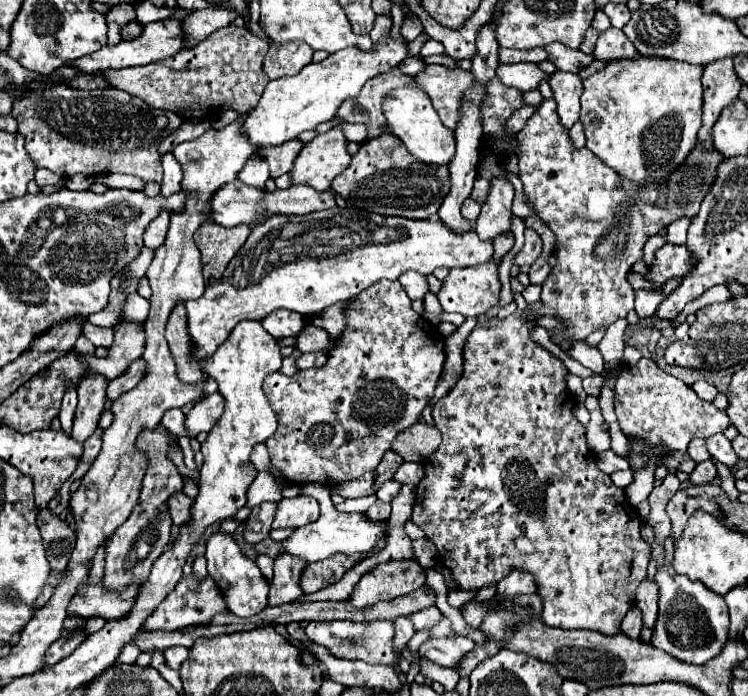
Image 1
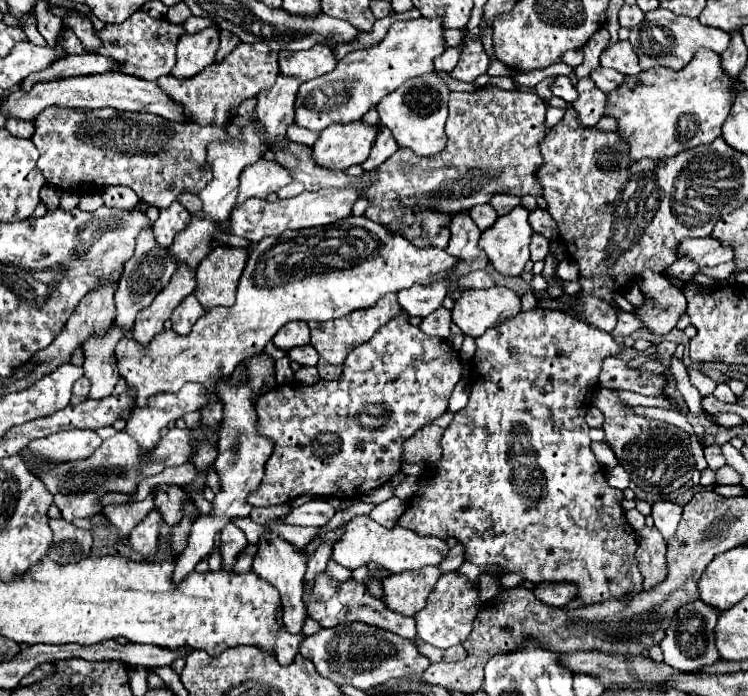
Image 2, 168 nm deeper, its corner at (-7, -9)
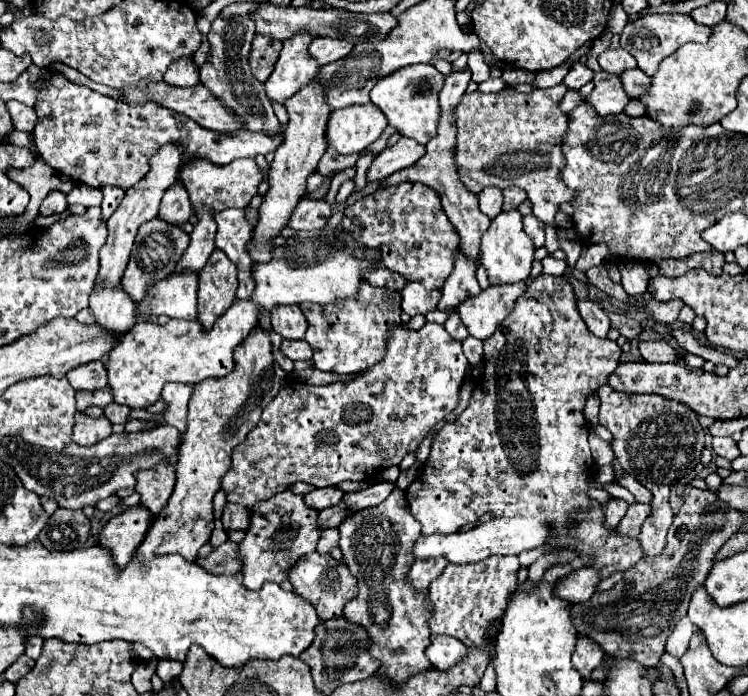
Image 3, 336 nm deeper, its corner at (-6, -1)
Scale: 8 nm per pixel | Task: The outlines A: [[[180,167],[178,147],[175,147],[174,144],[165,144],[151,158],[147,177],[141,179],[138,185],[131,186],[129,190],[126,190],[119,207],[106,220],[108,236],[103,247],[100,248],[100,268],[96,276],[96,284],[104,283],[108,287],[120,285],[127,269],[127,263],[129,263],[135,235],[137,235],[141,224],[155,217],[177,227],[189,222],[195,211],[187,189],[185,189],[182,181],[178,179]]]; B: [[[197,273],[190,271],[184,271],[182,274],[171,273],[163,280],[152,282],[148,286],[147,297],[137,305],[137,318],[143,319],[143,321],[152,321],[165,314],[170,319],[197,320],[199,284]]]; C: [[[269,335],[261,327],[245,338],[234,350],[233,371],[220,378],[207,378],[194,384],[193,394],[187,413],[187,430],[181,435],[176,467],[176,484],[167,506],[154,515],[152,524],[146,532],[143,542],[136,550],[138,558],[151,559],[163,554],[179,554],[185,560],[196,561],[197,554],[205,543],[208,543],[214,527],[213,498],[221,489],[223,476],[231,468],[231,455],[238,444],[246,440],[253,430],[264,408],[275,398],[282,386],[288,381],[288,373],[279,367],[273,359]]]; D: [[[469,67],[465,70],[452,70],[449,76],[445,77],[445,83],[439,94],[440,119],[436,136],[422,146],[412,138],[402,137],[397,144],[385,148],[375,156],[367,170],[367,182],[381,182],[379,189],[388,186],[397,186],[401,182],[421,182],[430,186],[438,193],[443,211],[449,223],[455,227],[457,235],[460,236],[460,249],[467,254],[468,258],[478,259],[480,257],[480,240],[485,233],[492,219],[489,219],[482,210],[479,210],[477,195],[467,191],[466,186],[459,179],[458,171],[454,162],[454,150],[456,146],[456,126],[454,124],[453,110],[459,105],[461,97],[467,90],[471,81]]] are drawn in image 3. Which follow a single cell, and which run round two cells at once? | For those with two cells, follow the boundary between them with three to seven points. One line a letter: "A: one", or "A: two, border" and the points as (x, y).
A: two, border (179, 180), (162, 194), (158, 206), (158, 216)
B: one
C: one
D: two, border (426, 146), (425, 153), (412, 165), (394, 171), (381, 182)

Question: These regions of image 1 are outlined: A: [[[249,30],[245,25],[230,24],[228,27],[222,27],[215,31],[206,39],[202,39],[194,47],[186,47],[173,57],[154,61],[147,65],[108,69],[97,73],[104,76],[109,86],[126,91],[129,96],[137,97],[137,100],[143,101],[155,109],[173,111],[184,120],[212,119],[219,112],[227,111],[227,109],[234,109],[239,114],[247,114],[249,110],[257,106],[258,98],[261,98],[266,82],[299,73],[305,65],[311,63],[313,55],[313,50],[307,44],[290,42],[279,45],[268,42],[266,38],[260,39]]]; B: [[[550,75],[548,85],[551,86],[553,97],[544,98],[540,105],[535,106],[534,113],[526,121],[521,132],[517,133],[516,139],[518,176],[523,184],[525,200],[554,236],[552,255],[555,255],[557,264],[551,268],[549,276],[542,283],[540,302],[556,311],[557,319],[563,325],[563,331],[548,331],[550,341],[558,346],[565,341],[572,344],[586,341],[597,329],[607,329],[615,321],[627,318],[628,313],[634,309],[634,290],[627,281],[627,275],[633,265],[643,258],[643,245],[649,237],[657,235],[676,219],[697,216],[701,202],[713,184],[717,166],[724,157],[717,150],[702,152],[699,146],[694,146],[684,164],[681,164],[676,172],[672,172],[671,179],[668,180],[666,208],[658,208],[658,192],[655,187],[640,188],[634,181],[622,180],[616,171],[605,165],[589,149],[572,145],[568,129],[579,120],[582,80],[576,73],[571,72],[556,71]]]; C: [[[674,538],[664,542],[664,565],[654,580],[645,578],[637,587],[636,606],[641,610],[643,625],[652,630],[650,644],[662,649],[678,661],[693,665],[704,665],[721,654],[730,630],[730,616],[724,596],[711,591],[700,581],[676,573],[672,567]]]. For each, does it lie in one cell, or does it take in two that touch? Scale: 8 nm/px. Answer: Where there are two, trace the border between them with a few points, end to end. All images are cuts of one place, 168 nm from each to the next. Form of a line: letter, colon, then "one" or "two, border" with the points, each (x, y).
A: two, border (270, 42), (261, 63), (261, 68), (269, 80)
B: two, border (552, 97), (556, 103), (557, 120), (567, 130)
C: two, border (654, 580), (657, 586), (657, 615), (652, 630)

